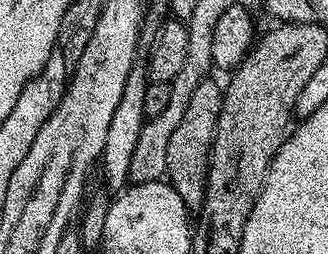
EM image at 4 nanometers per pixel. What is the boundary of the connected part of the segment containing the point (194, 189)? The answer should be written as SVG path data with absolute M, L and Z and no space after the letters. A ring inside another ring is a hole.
M213 79L201 81L196 91L192 91L192 99L188 99L188 111L184 111L180 127L176 127L176 131L172 131L172 139L168 139L168 184L180 199L184 199L190 211L201 210L206 198L206 171L210 168L210 147L214 143L214 128L218 126L223 92L223 86L217 85Z

